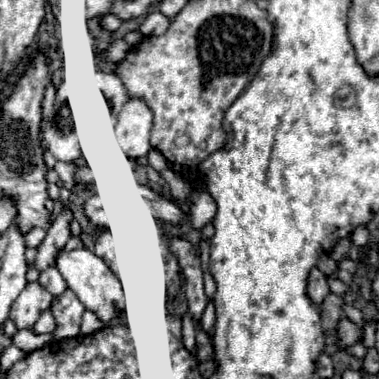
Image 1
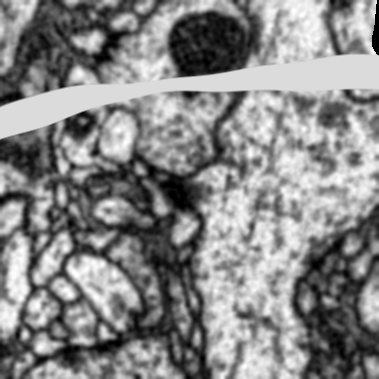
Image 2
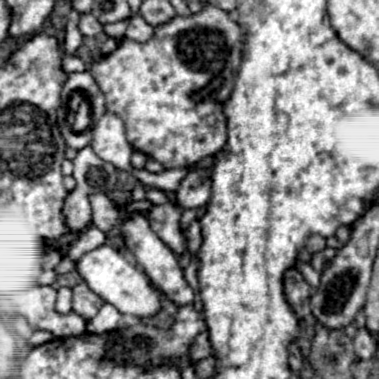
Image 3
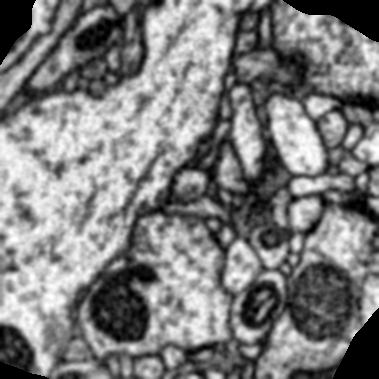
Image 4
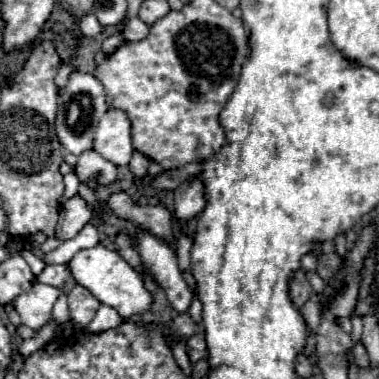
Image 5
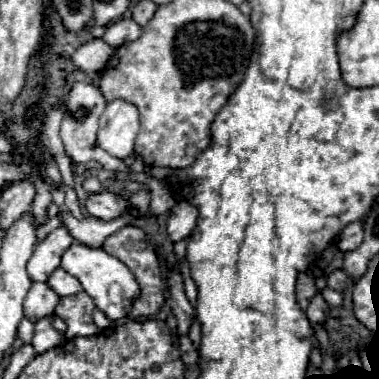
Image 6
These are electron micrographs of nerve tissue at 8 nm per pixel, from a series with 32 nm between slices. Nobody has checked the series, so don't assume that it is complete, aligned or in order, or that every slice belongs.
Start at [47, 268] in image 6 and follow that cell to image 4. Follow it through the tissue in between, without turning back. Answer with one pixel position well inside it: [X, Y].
[303, 213]

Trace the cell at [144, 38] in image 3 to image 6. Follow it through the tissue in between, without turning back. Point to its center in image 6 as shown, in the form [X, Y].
[122, 32]

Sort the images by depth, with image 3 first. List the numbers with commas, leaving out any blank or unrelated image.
3, 4, 5, 1, 2, 6

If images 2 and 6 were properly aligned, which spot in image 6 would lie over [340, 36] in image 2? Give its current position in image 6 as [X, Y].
[343, 54]

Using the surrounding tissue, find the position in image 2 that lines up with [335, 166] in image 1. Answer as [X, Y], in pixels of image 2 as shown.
[324, 178]

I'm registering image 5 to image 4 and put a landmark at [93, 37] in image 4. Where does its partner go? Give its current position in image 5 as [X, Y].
[339, 290]

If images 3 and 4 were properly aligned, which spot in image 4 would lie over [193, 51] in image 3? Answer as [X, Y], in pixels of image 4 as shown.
[130, 315]

